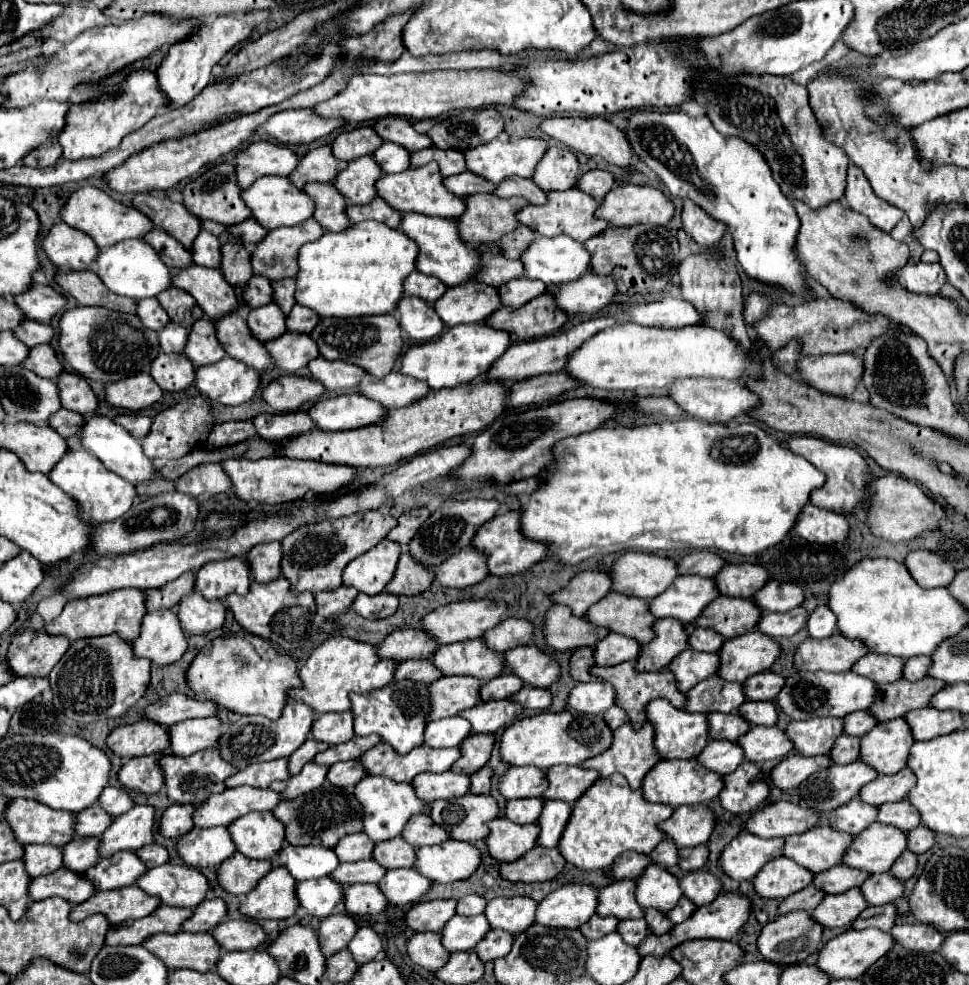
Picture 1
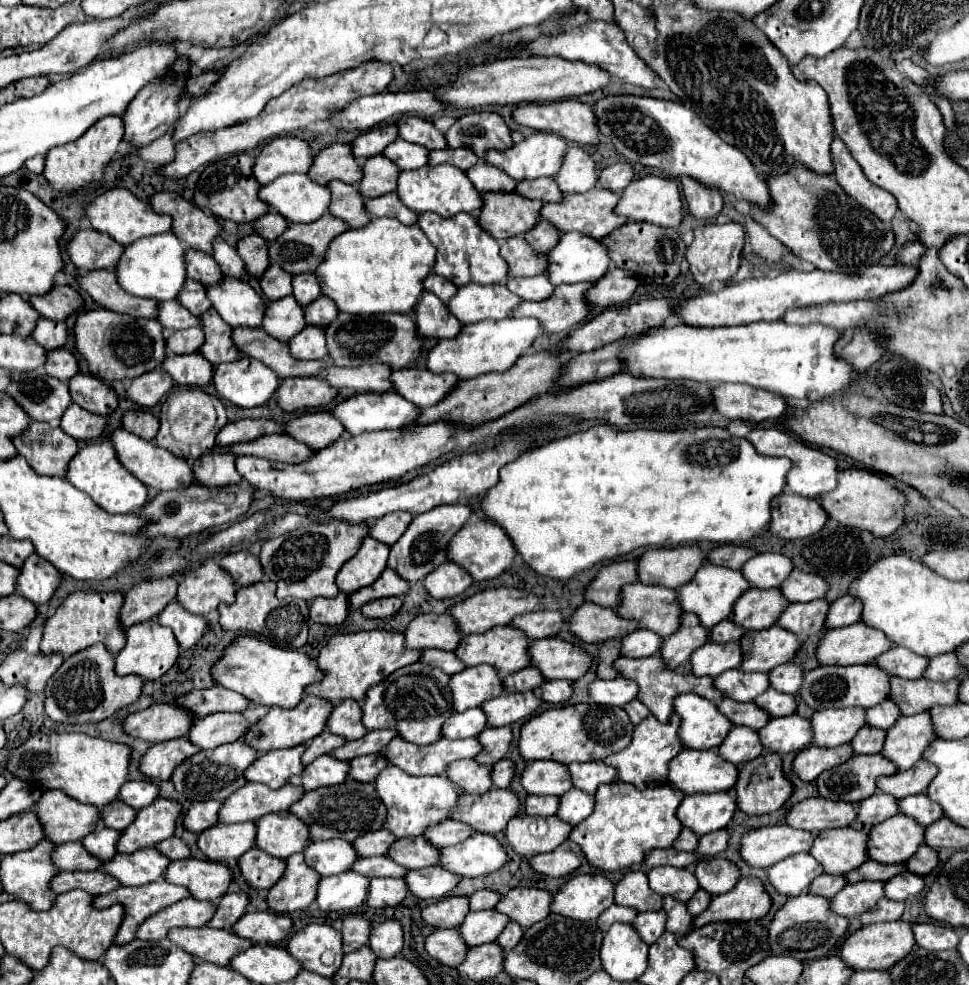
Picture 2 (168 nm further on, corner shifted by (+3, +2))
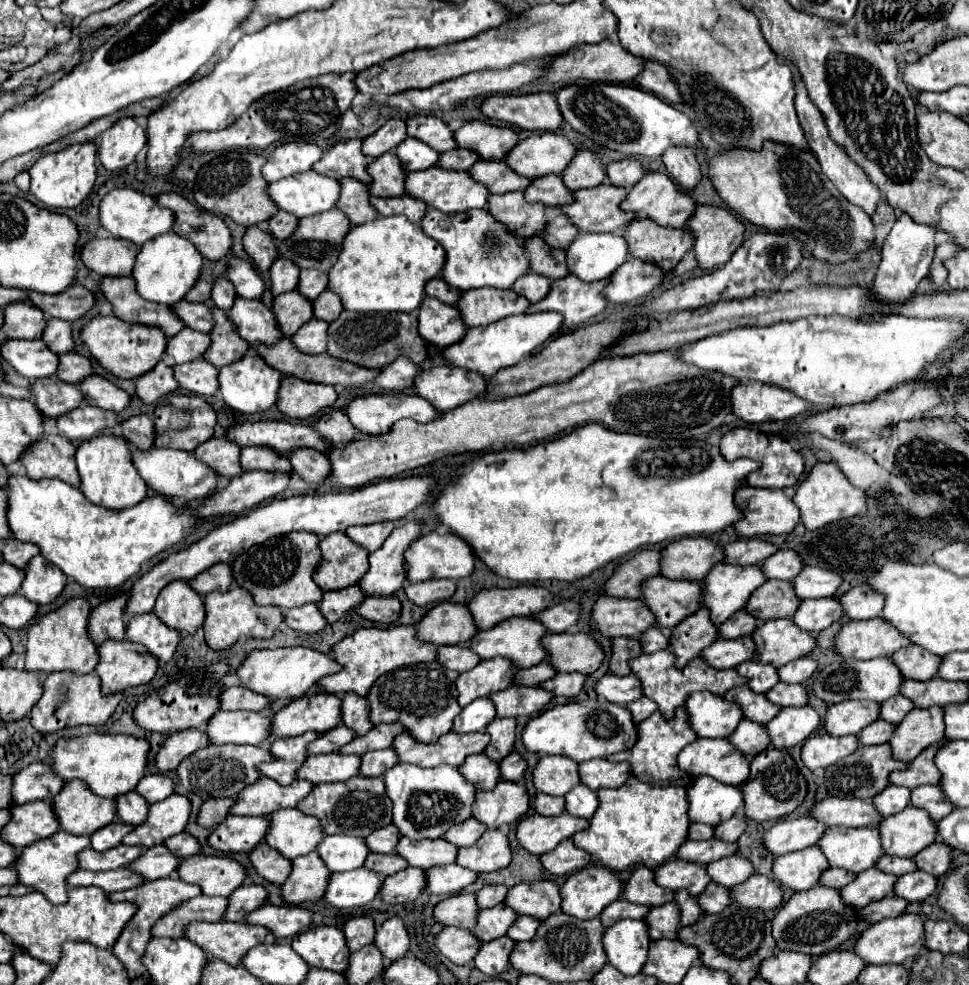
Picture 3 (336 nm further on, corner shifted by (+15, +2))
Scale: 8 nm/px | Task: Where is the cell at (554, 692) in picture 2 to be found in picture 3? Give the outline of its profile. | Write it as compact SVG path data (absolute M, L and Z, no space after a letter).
M558 673L554 679L542 683L544 689L552 691L554 695L562 695L562 697L576 697L586 683L584 673Z

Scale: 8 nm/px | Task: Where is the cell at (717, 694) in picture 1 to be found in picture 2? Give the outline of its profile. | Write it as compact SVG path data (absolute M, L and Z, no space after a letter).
M738 669L724 671L714 677L714 687L734 701L754 701L768 689L768 673L738 673Z

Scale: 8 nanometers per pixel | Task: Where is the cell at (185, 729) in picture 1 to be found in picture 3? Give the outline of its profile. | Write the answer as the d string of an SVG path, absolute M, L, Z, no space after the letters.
M220 711L206 727L212 743L248 743L262 745L270 741L272 719L256 711Z

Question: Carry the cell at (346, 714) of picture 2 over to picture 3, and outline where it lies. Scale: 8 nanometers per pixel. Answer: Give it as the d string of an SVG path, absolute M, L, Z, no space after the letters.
M348 691L344 695L344 701L342 701L344 723L348 727L352 727L358 735L364 735L374 727L374 723L370 721L368 709L370 709L370 703L368 703L366 697L360 697L360 695L352 693L352 691Z

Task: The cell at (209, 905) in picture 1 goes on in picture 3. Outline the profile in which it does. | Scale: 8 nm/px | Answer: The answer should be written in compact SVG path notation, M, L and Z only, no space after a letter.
M242 885L230 895L226 921L244 921L248 913L258 909L268 901L268 891L264 885Z

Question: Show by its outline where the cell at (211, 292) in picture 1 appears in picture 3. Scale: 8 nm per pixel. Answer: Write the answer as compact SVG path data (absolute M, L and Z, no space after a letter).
M236 297L236 305L228 311L228 317L236 323L240 337L252 345L272 345L284 337L278 329L276 315L262 301L248 301Z

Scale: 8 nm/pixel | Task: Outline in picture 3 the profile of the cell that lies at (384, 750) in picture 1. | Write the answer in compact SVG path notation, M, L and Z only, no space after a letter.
M402 733L394 741L394 749L400 753L400 761L414 763L420 767L436 767L436 765L456 765L460 767L468 755L480 753L488 747L488 733L446 733L438 743L426 745L418 739Z

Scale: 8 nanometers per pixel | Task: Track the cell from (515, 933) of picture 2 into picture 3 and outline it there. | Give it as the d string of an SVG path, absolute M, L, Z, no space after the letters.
M522 915L520 921L516 921L516 925L508 931L508 937L512 937L514 941L530 941L530 939L536 935L540 923L542 923L542 921L536 919L536 917Z

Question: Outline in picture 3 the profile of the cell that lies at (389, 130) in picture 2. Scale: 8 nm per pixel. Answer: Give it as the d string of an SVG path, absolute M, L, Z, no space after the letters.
M390 119L386 125L382 125L374 135L364 139L364 153L372 159L380 157L382 153L388 153L396 149L404 139L408 137L406 133L406 123L402 119Z

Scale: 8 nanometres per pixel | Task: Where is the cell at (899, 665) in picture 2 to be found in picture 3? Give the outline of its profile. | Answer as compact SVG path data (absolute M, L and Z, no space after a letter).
M920 645L904 647L898 653L894 653L892 659L900 667L904 677L912 677L916 681L928 681L928 679L936 677L938 669L942 665L942 657L928 653Z

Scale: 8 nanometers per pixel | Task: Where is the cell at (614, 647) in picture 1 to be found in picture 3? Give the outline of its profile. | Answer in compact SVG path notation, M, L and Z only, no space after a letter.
M660 627L648 629L648 633L642 635L640 643L642 643L642 651L644 653L654 653L654 651L660 651L660 649L668 649L670 647L670 639L662 633Z

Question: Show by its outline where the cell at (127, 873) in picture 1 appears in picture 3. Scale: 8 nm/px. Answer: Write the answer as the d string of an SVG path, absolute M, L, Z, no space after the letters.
M156 845L144 851L144 857L138 857L130 869L136 869L146 879L162 879L176 873L180 859L168 851L166 845Z

